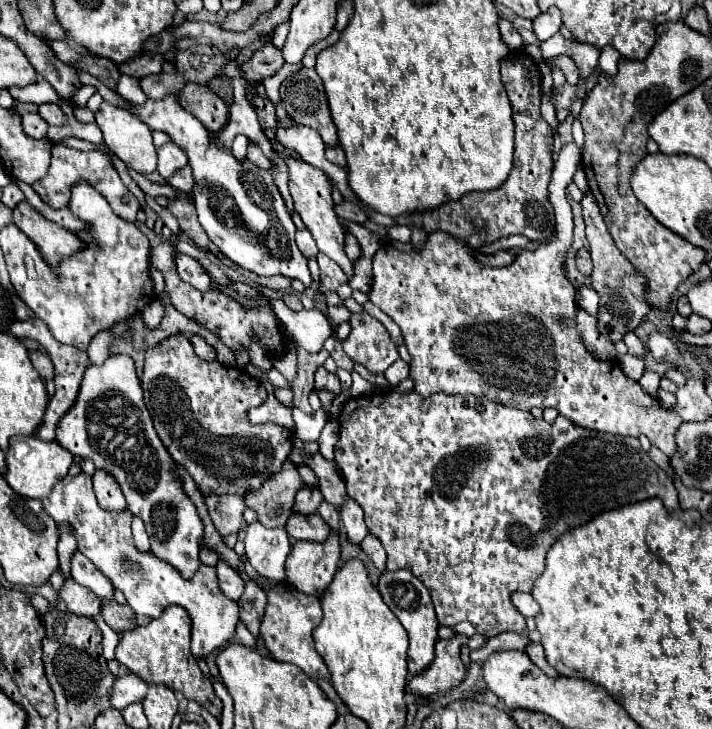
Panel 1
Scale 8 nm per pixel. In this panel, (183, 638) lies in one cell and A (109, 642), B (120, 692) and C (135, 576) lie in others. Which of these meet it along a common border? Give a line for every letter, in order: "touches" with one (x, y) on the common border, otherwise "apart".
A: touches (116, 646)
B: touches (137, 675)
C: touches (190, 624)

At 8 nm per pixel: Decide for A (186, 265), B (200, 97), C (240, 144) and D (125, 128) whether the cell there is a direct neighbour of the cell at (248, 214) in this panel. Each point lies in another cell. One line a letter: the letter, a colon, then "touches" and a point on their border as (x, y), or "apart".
A: apart
B: touches (193, 115)
C: touches (235, 158)
D: touches (138, 119)

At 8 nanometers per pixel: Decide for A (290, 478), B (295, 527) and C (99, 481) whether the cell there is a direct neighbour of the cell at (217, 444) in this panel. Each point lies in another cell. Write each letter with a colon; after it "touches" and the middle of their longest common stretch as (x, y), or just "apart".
A: touches (267, 478)
B: apart
C: apart

